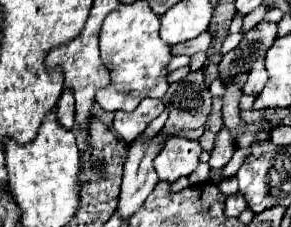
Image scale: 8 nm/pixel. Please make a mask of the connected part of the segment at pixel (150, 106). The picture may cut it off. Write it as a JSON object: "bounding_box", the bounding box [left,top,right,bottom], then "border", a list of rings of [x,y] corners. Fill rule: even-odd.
{"bounding_box":[113,98,165,142],"border":[[[145,98],[133,112],[115,112],[113,128],[125,142],[135,140],[145,126],[165,110],[163,102],[157,98]]]}

